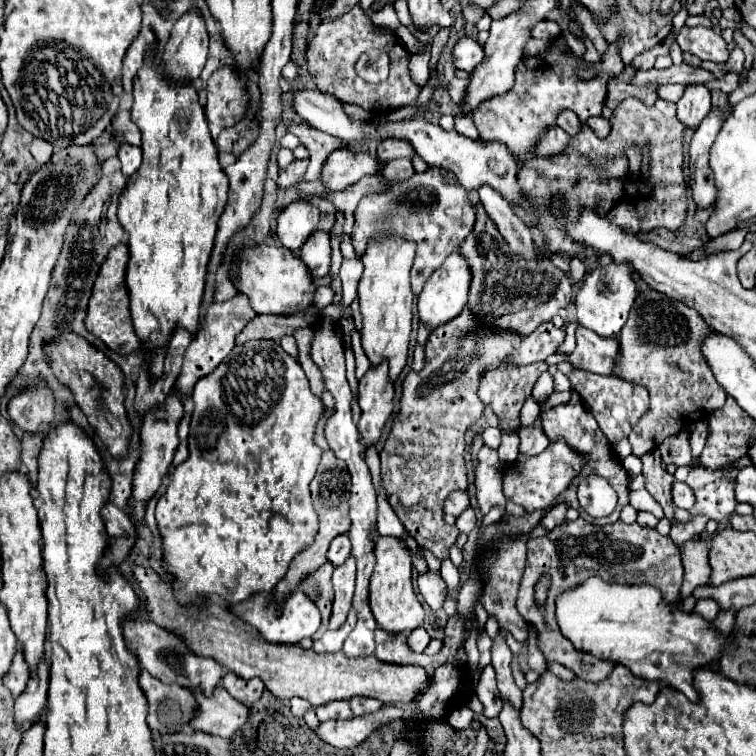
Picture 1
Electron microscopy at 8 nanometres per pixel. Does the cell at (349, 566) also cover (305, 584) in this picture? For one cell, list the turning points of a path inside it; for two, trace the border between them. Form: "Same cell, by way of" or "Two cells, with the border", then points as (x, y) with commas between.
Two cells, with the border (330, 619), (333, 602), (335, 599), (335, 591), (332, 583), (332, 577), (335, 566)

